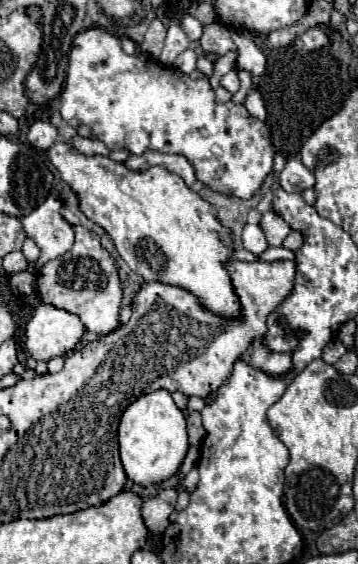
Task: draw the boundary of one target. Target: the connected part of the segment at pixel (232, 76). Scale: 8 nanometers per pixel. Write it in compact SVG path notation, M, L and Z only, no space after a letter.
M232 70L232 72L228 72L222 80L220 80L220 84L226 88L226 90L230 90L232 94L236 94L236 90L240 88L240 80L238 80L238 74L236 74L236 70Z

